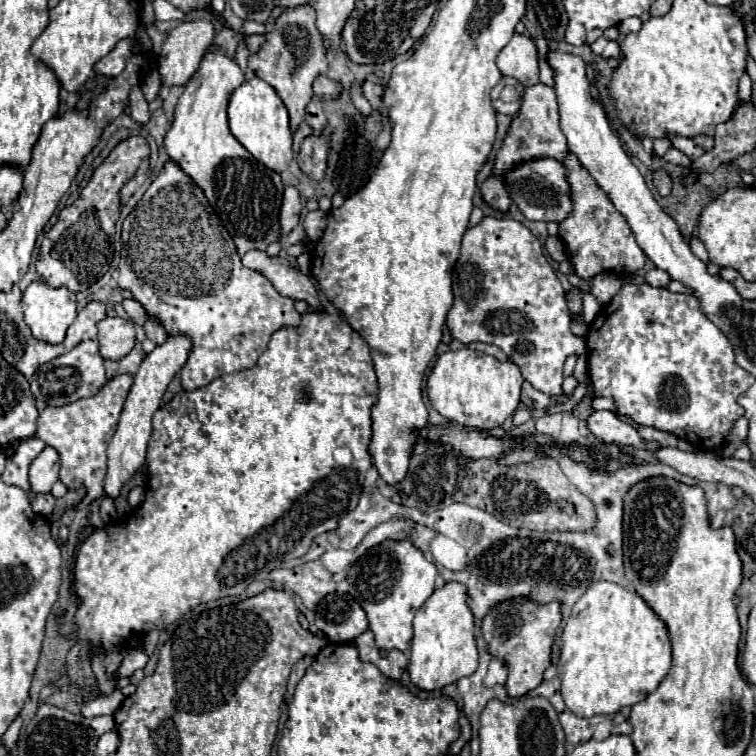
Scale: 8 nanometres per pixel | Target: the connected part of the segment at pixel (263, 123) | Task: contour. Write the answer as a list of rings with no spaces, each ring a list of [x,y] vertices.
[[[253,77],[251,81],[245,81],[241,87],[235,89],[229,101],[229,127],[235,139],[265,167],[283,173],[293,161],[291,127],[289,127],[287,109],[279,99],[279,95],[275,93],[275,89],[263,79]]]

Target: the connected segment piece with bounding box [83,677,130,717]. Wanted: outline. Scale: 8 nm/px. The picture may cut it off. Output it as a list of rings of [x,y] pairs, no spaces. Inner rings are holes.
[[[130,677],[121,678],[117,682],[117,689],[109,695],[109,697],[99,697],[93,699],[89,703],[83,705],[83,715],[85,717],[97,717],[97,715],[113,715],[117,711],[117,707],[121,705],[121,701],[125,699],[121,693],[121,687],[125,687],[130,683]]]

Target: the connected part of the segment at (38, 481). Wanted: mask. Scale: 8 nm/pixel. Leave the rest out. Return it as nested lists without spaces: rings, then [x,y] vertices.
[[[49,445],[33,459],[29,467],[29,481],[31,481],[31,493],[29,497],[33,499],[37,493],[49,493],[53,483],[59,479],[59,467],[61,459],[57,457],[57,451]]]

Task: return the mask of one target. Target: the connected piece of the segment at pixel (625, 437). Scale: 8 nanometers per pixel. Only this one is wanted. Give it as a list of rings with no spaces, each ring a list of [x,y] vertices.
[[[593,411],[587,419],[587,425],[595,437],[605,443],[619,443],[619,445],[633,445],[637,449],[659,449],[657,441],[645,441],[631,425],[619,421],[613,411]]]

